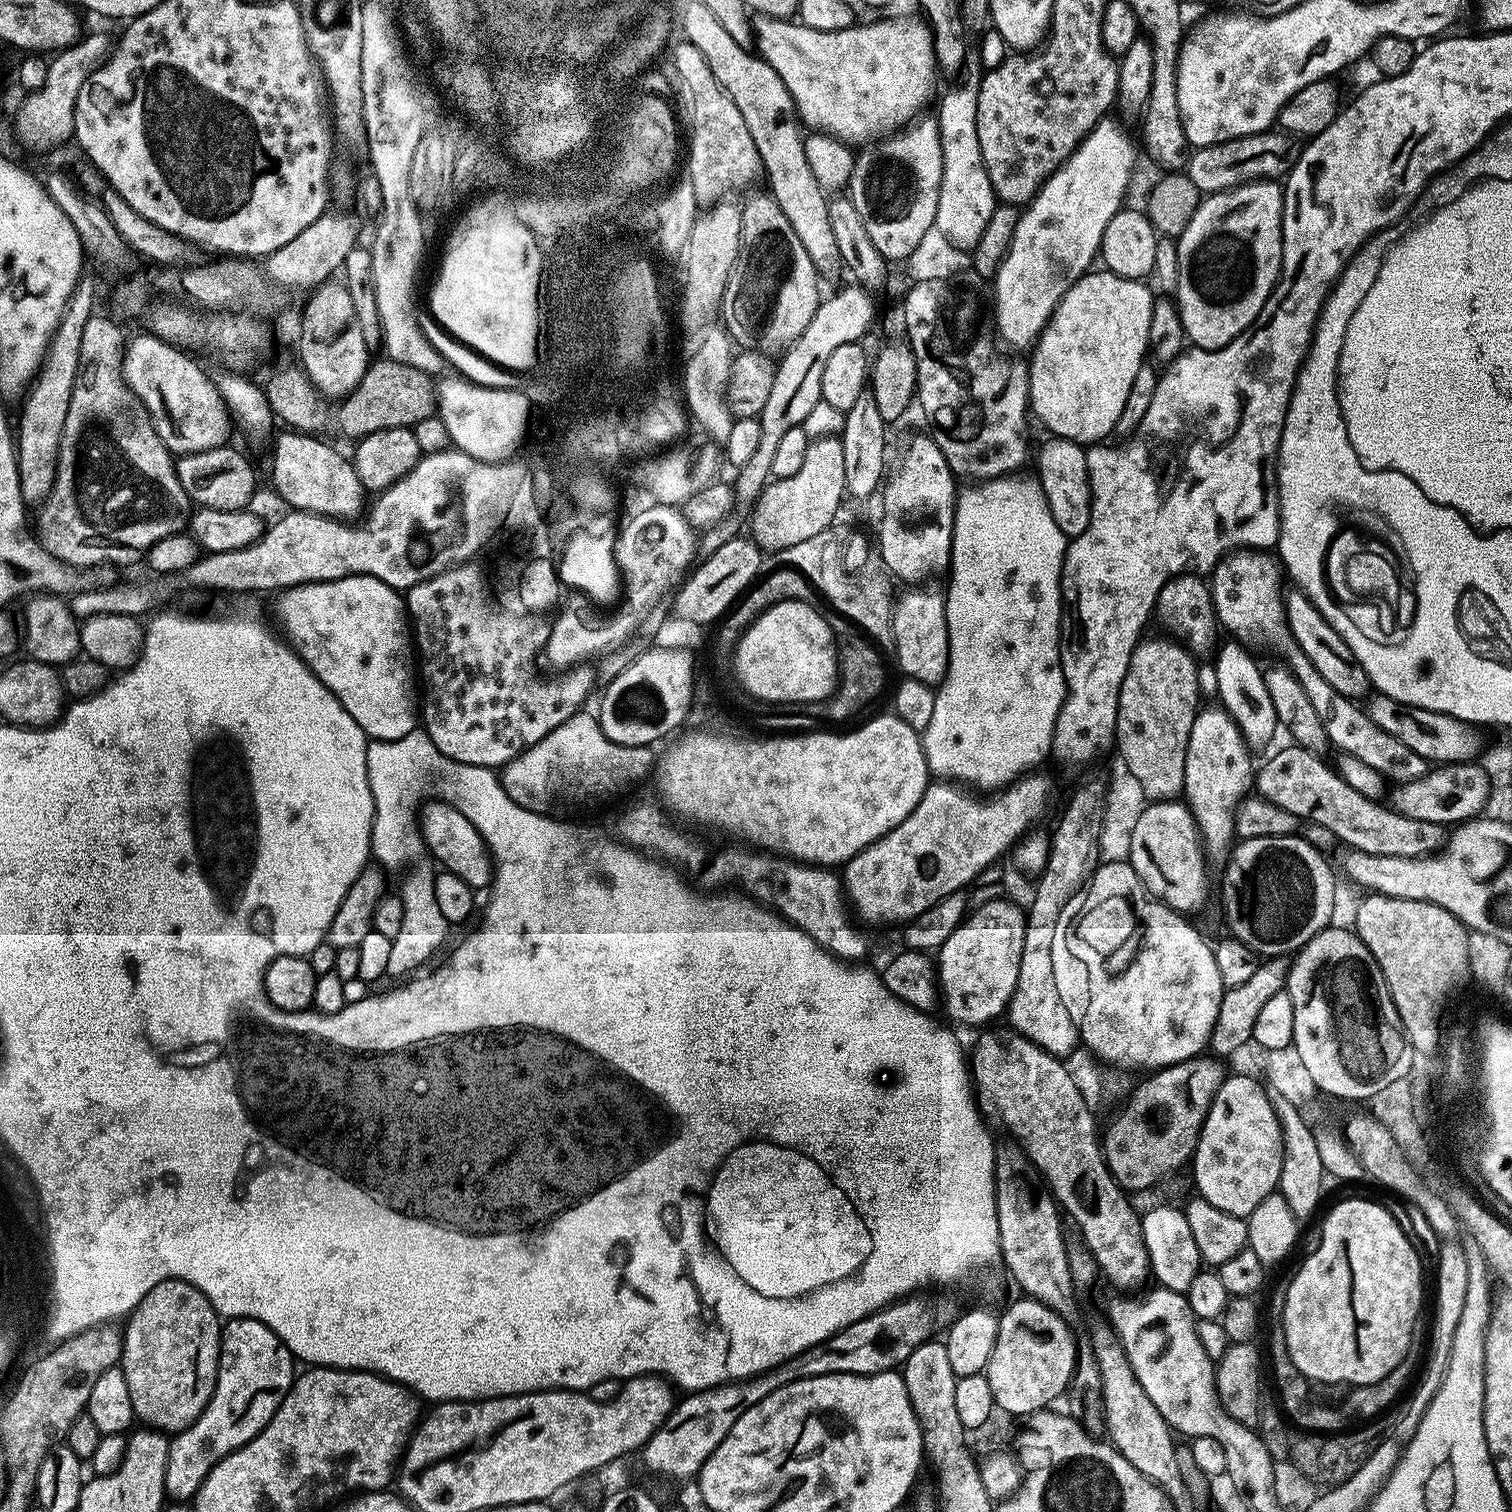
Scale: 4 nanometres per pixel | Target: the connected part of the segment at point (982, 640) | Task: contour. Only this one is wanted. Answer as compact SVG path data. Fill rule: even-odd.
M992 482L987 486L968 486L956 497L956 517L952 531L952 581L948 584L944 609L948 623L948 673L944 681L936 688L934 715L930 717L930 726L922 733L924 756L927 758L928 770L933 777L947 778L952 782L965 785L978 784L988 790L999 790L1021 776L1031 773L1035 764L1040 764L1054 748L1057 724L1065 707L1066 689L1064 671L1060 665L1060 638L1062 635L1062 581L1064 579L1064 556L1068 552L1069 537L1054 522L1048 509L1044 493L1039 490L1027 492L1016 484Z

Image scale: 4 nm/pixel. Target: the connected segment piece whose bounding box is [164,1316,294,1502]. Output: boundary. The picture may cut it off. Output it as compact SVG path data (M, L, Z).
M241 1316L229 1319L223 1325L220 1333L220 1365L216 1371L214 1394L200 1417L184 1431L175 1433L168 1445L164 1491L173 1501L191 1501L204 1484L204 1479L220 1460L238 1450L243 1444L250 1443L268 1425L270 1418L284 1401L284 1396L292 1391L292 1364L294 1365L294 1357L291 1350L280 1341L278 1334L274 1334L274 1330L270 1330L270 1326L254 1318Z

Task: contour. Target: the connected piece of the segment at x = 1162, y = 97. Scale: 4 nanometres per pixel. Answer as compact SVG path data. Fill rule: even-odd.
M1183 37L1158 38L1160 46L1155 50L1154 80L1145 103L1144 142L1149 156L1159 161L1166 172L1181 171L1190 155L1190 145L1181 124L1177 102L1176 65L1179 64L1183 40Z

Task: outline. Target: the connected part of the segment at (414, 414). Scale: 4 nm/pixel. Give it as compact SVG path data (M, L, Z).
M381 358L380 361L369 363L368 372L356 384L351 392L347 393L339 402L340 409L336 412L336 424L352 439L359 441L361 436L369 436L378 430L390 430L391 428L412 428L422 418L433 415L437 411L438 401L431 385L429 373L418 370L409 364L403 364L397 360Z

